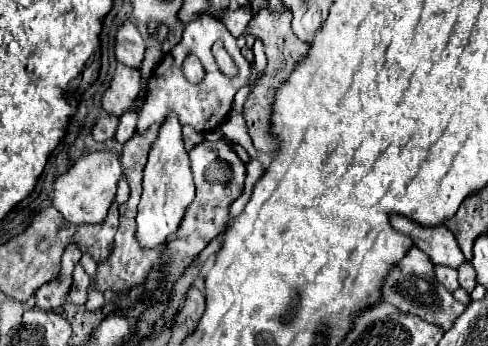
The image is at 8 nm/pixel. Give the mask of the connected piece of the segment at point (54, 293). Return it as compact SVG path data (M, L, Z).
M64 251L62 267L60 267L58 275L50 283L42 285L38 289L38 293L34 295L38 309L52 311L52 309L64 305L64 301L68 297L68 291L70 291L70 285L72 285L72 271L74 271L76 263L80 261L80 257L82 255L76 255L72 251Z

